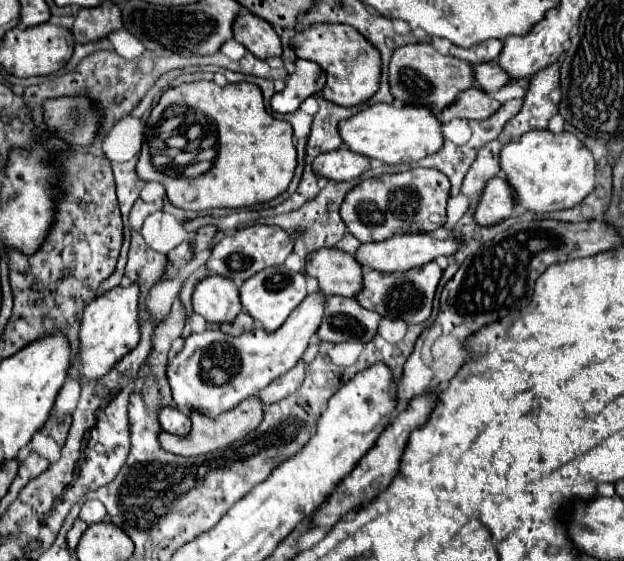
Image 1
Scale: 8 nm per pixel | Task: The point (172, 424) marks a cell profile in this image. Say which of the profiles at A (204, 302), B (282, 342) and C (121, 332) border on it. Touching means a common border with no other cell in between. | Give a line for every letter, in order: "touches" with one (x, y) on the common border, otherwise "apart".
A: apart
B: touches (181, 410)
C: apart

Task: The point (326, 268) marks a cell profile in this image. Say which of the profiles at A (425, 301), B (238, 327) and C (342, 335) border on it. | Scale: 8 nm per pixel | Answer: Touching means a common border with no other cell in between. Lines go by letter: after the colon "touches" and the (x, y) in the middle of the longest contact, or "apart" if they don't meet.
A: touches (362, 283)
B: apart
C: touches (341, 295)

